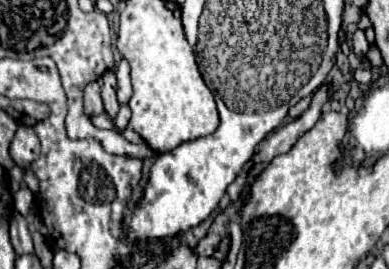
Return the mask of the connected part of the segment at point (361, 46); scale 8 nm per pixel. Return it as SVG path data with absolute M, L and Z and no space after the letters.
M357 30L353 34L353 52L355 52L357 58L361 58L361 56L367 54L367 50L369 50L369 42L365 38L365 32L363 30Z

